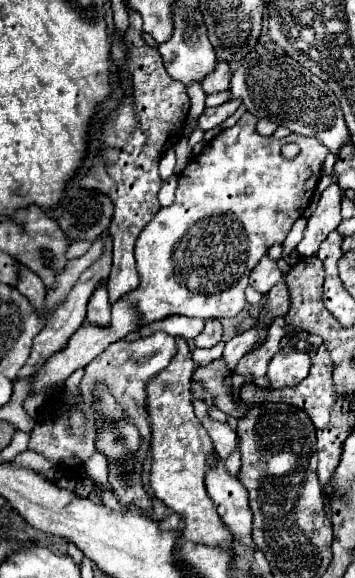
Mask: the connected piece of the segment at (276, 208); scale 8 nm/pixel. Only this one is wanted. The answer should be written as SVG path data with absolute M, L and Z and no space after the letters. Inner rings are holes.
M244 112L232 128L222 130L214 140L204 146L198 156L188 162L188 166L178 178L174 204L168 208L160 208L136 240L136 270L140 276L138 288L112 304L112 322L108 326L84 322L70 336L64 350L52 354L44 362L44 368L40 368L36 380L32 380L30 384L28 396L38 396L52 390L60 382L64 382L74 370L84 368L88 362L92 362L108 344L122 340L128 332L138 330L144 324L164 320L172 314L198 318L232 318L246 306L244 290L248 286L248 276L252 268L268 252L270 246L282 244L286 240L294 222L304 214L306 206L314 196L316 184L320 182L324 158L330 154L328 148L324 148L324 144L320 144L316 138L290 134L282 140L276 140L272 136L260 136L254 130L256 122L256 116ZM290 142L298 144L300 152L296 158L286 160L280 150L284 144Z

